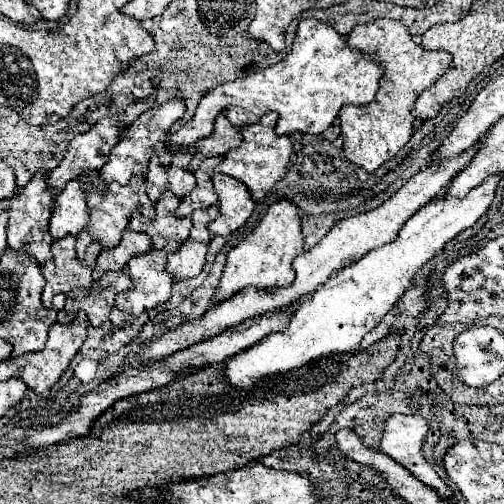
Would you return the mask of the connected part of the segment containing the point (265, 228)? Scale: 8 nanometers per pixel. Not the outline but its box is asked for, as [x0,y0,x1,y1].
[214,198,304,302]

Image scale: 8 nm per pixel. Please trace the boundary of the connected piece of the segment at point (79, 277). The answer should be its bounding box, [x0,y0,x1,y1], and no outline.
[42,234,102,308]

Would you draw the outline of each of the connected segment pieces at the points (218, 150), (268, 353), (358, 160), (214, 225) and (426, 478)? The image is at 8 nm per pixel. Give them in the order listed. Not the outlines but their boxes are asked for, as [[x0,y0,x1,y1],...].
[[196,114,242,156],[222,174,500,392],[340,18,452,174],[208,172,256,236],[380,414,452,498]]

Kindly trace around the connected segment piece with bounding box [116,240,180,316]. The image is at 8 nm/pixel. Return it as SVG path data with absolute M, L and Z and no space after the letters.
M171 240L162 250L150 250L146 254L132 256L128 262L128 274L132 288L116 296L116 306L130 314L140 314L170 298L172 274L166 272L167 255L180 245Z

